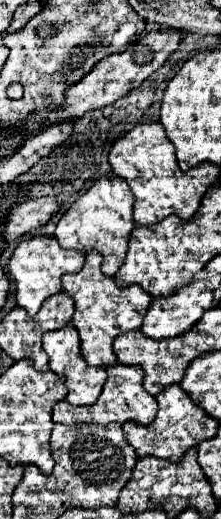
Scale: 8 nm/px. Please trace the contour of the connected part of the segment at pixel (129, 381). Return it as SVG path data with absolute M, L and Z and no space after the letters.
M112 365L106 369L108 379L104 383L104 391L98 397L98 401L90 407L72 407L68 401L60 401L54 405L52 419L54 423L64 423L64 425L78 425L78 423L96 423L96 425L108 425L112 421L116 423L126 423L134 421L138 425L150 425L156 417L156 399L148 395L142 387L142 367L136 365Z

